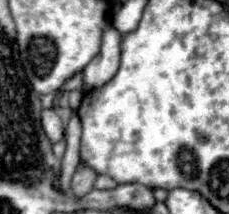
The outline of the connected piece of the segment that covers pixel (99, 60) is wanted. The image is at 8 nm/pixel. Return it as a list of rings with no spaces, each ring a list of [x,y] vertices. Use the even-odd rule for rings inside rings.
[[[109,26],[103,32],[103,42],[101,42],[101,52],[85,66],[83,78],[85,78],[85,88],[99,88],[105,84],[105,80],[111,80],[119,68],[119,54],[121,54],[121,34],[117,28]]]

